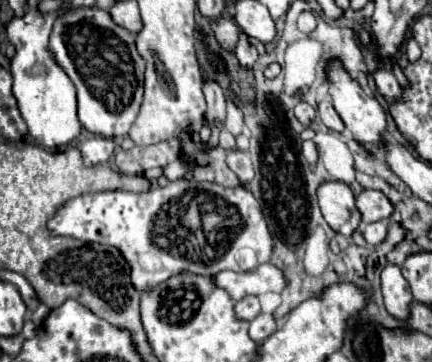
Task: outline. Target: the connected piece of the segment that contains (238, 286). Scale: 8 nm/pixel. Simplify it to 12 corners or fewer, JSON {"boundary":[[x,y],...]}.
{"boundary":[[270,262],[252,272],[224,270],[214,280],[232,300],[282,292],[284,272]]}

